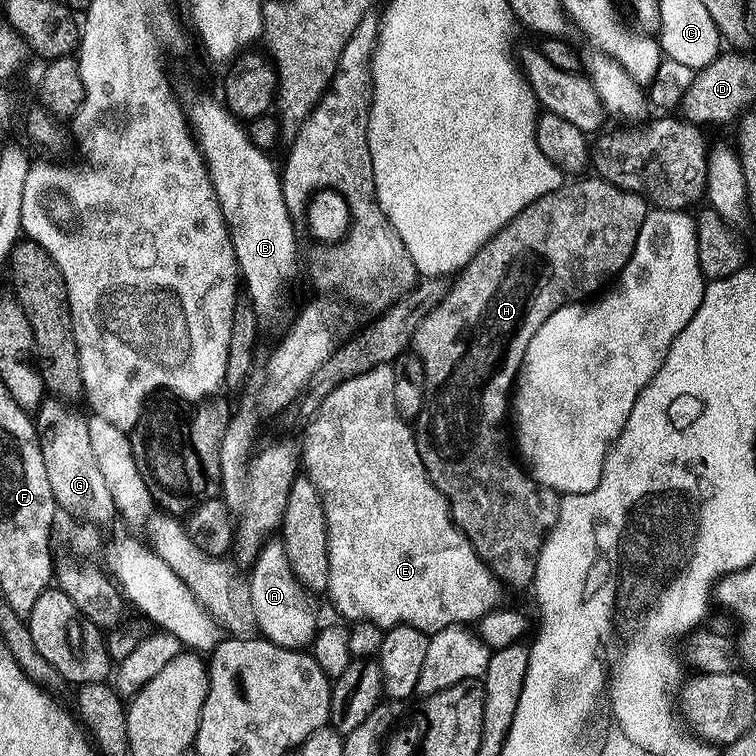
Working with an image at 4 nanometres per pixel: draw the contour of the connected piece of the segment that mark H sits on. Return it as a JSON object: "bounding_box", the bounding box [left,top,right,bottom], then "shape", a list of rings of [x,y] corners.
{"bounding_box":[410,174,650,588],"shape":[[[595,174],[589,176],[589,180],[576,178],[573,179],[576,180],[573,184],[571,182],[561,184],[558,190],[548,192],[542,198],[538,198],[530,206],[523,208],[511,222],[504,225],[503,228],[499,228],[460,269],[455,279],[449,283],[448,292],[445,296],[417,322],[417,329],[414,330],[410,345],[411,351],[415,352],[416,357],[422,362],[422,370],[424,371],[422,383],[426,397],[426,412],[427,415],[432,415],[433,448],[432,453],[427,453],[424,468],[428,471],[432,485],[448,500],[448,508],[452,511],[452,520],[459,526],[465,538],[472,543],[472,548],[480,555],[480,559],[488,565],[488,569],[494,573],[497,580],[505,585],[513,584],[516,588],[524,588],[527,584],[529,587],[535,581],[536,559],[540,556],[544,540],[550,535],[552,527],[556,524],[556,519],[560,513],[561,497],[551,488],[537,484],[518,463],[517,457],[510,447],[510,432],[509,429],[508,432],[504,429],[504,419],[507,416],[509,419],[510,416],[510,393],[513,391],[516,377],[520,374],[520,367],[524,365],[524,355],[530,346],[530,338],[534,338],[538,326],[542,326],[542,322],[546,322],[546,318],[550,318],[550,314],[554,314],[565,304],[583,301],[585,298],[599,293],[605,287],[603,284],[608,279],[611,281],[613,278],[619,277],[620,272],[626,266],[626,262],[632,257],[632,251],[638,242],[638,230],[642,230],[642,222],[650,210],[648,201],[643,200],[638,194],[622,190],[618,186],[600,179]]]}

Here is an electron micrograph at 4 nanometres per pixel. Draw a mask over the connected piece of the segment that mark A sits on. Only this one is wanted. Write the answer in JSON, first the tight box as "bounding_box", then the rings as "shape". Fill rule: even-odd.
{"bounding_box":[247,540,320,651],"shape":[[[270,540],[264,545],[258,558],[250,566],[247,581],[259,635],[292,651],[302,650],[311,645],[320,621],[318,622],[316,610],[310,602],[309,593],[304,591],[301,584],[294,578],[294,572],[290,568],[290,562],[287,561],[281,541]]]}

